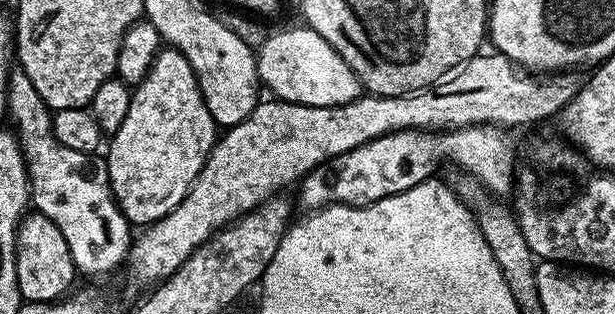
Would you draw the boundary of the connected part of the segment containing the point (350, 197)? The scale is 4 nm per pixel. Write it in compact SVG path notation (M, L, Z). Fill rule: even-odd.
M459 126L457 130L393 130L368 144L360 144L338 158L331 158L327 166L317 166L301 179L298 190L298 202L303 211L321 210L323 206L341 204L344 206L371 206L389 194L399 194L416 184L427 181L430 174L441 162L454 162L457 169L466 171L483 185L483 188L495 196L509 195L514 188L516 173L516 150L507 131L500 126Z

